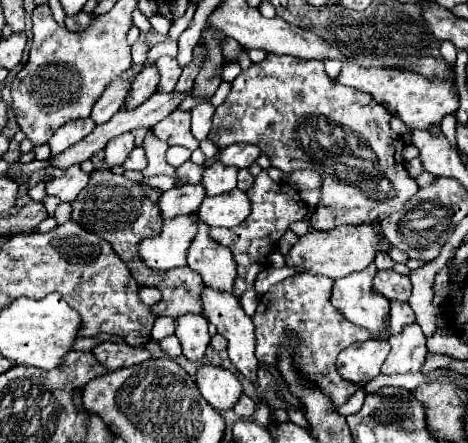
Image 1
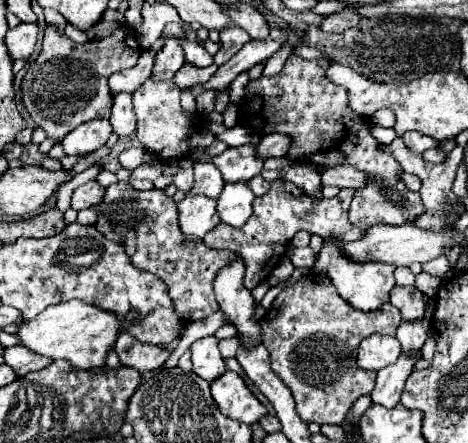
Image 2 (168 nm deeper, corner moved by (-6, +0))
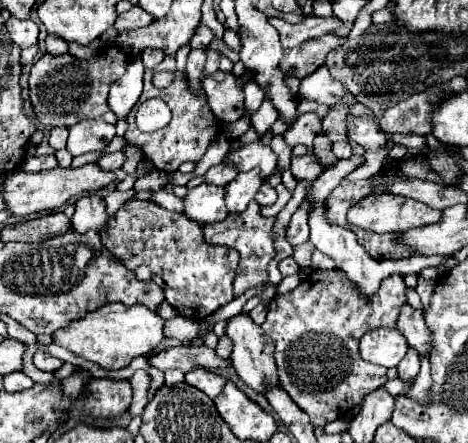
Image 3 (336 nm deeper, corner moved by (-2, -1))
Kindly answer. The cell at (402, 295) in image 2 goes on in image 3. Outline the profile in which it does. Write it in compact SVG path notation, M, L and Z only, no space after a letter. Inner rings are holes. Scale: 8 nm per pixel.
M406 304L404 310L400 310L398 330L404 334L410 348L414 348L420 358L430 354L430 350L432 350L432 332L426 326L424 316L422 316L420 310L414 310L412 306Z

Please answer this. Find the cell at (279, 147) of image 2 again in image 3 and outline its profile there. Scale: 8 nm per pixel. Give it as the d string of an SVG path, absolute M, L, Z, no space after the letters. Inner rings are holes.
M306 112L298 116L296 126L284 132L284 140L294 148L296 144L304 144L312 148L312 140L322 132L322 118L316 112Z

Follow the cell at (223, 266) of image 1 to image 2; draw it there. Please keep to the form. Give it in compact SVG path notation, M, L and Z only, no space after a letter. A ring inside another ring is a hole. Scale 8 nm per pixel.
M234 259L226 267L216 273L214 293L220 309L238 329L238 337L246 345L260 343L260 327L258 321L252 319L256 303L250 291L244 287L244 261Z

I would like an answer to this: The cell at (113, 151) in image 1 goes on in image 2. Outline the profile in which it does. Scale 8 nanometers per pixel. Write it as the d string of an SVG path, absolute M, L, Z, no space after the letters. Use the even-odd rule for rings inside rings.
M118 95L114 99L110 125L118 137L130 137L136 131L136 117L132 113L132 97L130 95Z

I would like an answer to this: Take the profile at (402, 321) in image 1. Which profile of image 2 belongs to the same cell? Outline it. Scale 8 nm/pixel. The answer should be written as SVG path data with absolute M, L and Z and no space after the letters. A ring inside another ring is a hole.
M426 317L414 321L402 321L396 331L396 339L400 341L406 353L416 353L422 349L428 329L430 329L430 321Z

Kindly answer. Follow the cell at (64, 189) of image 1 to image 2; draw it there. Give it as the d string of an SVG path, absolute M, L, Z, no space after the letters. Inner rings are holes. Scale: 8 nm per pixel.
M92 179L72 193L72 209L80 211L80 209L94 207L98 205L98 201L102 201L102 197L104 197L104 187L100 187L98 181Z

